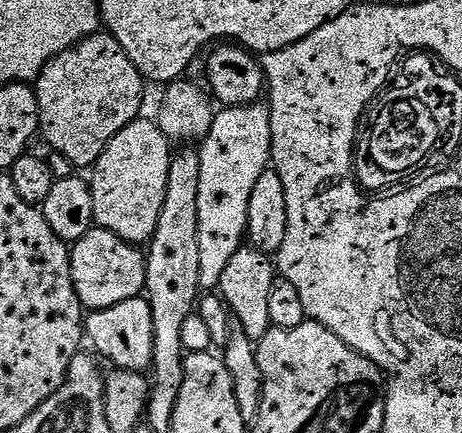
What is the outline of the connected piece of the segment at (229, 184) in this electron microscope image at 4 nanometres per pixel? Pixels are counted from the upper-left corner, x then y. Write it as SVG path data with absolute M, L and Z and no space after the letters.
M255 102L239 108L223 107L221 111L200 144L200 198L196 198L196 210L200 210L200 282L206 290L218 288L232 254L244 246L252 190L260 174L272 164L269 107Z

